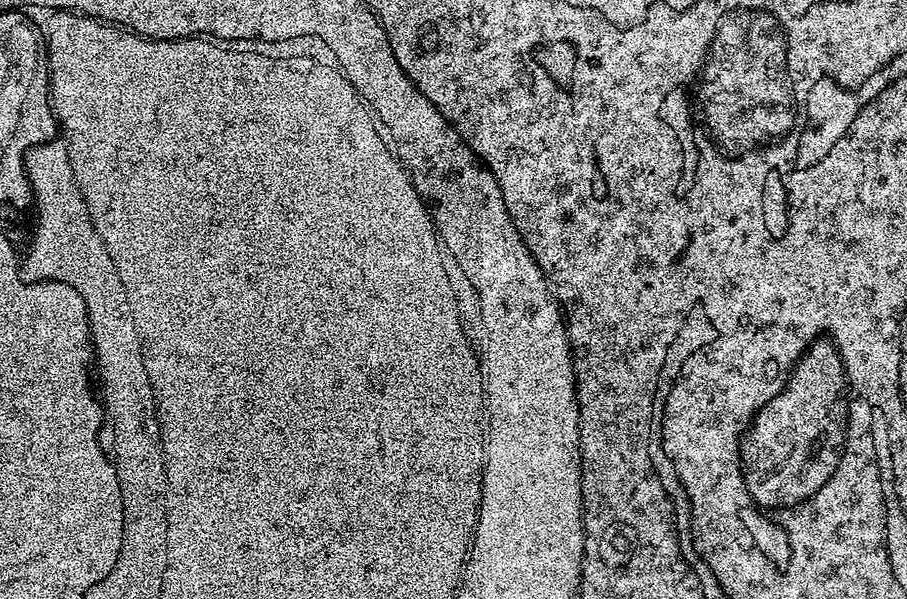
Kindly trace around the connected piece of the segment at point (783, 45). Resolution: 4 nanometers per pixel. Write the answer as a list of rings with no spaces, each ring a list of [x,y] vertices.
[[[737,10],[729,12],[721,20],[716,28],[716,36],[712,39],[712,47],[708,49],[704,67],[698,73],[698,85],[700,84],[700,104],[704,107],[704,120],[708,123],[713,138],[728,151],[725,153],[751,153],[761,146],[771,145],[787,137],[784,135],[792,127],[797,127],[798,112],[786,83],[787,67],[788,41],[783,26],[776,21],[775,16],[759,10]]]

